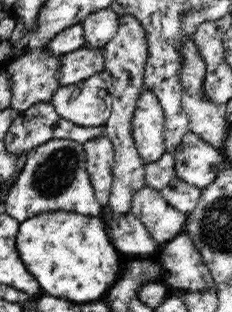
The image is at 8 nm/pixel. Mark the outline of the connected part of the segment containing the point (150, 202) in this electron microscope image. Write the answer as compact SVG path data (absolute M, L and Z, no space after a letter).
M149 186L142 187L135 193L130 213L143 222L160 245L171 241L184 229L188 216L168 204L159 190Z

